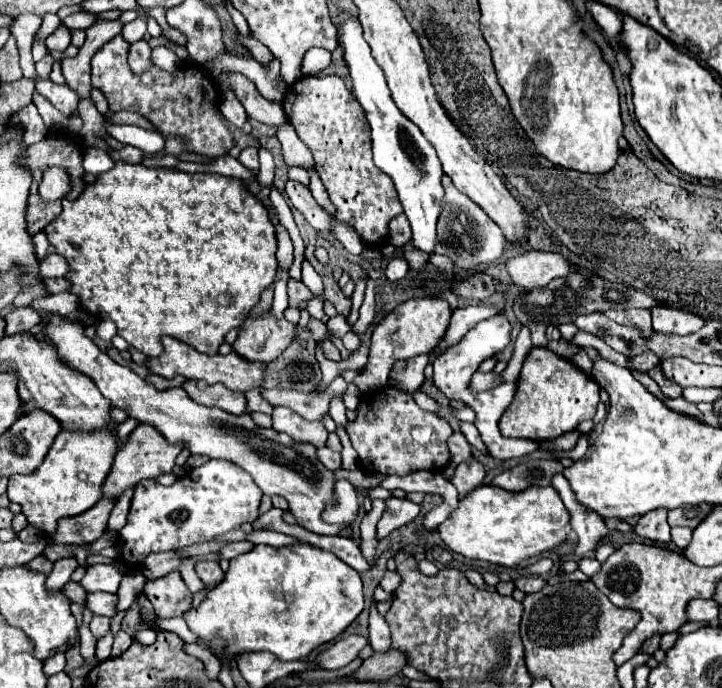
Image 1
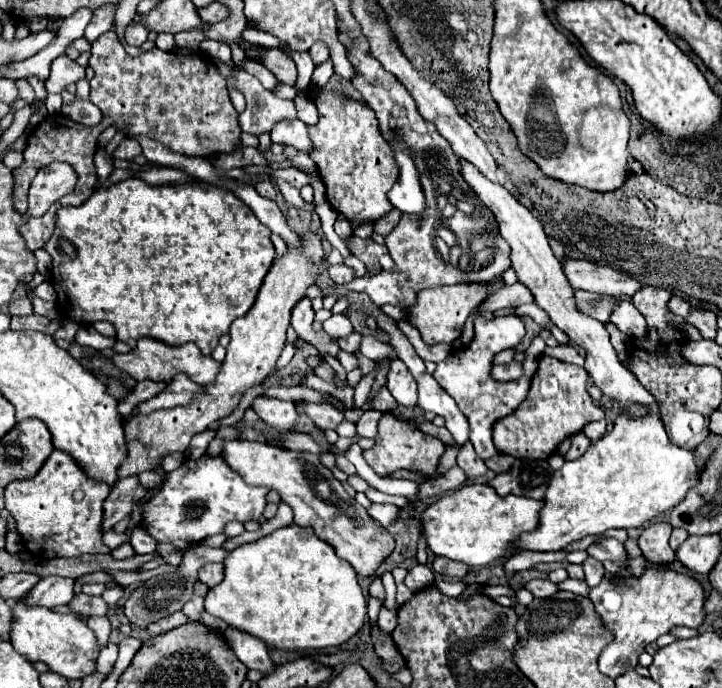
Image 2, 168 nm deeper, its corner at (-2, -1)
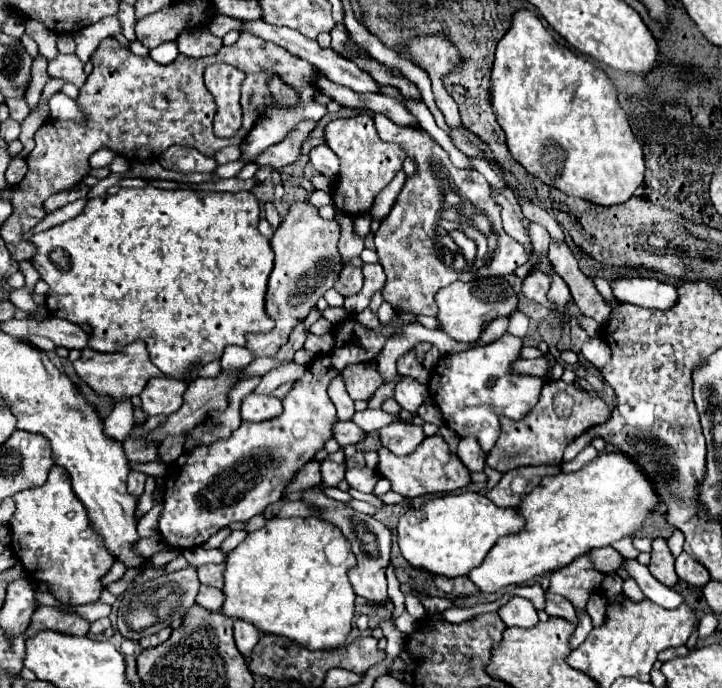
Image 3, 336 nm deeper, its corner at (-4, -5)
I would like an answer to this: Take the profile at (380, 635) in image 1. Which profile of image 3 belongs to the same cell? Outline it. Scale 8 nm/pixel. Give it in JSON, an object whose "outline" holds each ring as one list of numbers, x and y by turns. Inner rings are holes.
{"outline":[[233,530,231,532,231,536,221,544,221,548,223,548,223,552,231,552,239,542,243,542,247,538,247,532,245,530]]}

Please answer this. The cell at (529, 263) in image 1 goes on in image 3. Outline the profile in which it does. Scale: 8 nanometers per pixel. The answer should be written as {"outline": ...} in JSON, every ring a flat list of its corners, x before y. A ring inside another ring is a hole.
{"outline":[[617,278,611,280,611,288,619,302,631,302,643,308,669,310,677,302,677,288,653,278]]}

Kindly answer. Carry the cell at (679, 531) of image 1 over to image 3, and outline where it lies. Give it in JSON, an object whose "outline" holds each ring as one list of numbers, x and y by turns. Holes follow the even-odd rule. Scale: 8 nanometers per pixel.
{"outline":[[675,530,673,536,667,540,669,550,671,550,673,556,679,556,679,554,683,552,683,540,685,540,685,536,683,536,683,532,679,532,679,530]]}

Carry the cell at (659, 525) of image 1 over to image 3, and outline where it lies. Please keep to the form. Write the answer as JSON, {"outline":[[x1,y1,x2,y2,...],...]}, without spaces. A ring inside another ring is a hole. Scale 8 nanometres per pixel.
{"outline":[[655,538,653,540,653,550,651,550,651,562,649,562,649,572,665,586,673,586,679,578,675,574,675,558,671,556,671,550,667,548,665,538]]}

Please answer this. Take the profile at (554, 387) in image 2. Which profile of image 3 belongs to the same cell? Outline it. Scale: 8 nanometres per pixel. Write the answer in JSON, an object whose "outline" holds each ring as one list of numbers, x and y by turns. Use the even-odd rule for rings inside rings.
{"outline":[[547,380,541,398,535,408,523,418,523,420,503,420,499,440,495,442,495,448,487,454,487,464,499,472,509,472,519,466,539,466,539,464,561,464,565,446,587,432,593,426,605,424,609,420,609,406,603,402,601,396,595,392,583,394,573,384,565,384,563,380],[557,392,567,392,573,396,573,412,567,418,559,418,553,410,553,398]]}

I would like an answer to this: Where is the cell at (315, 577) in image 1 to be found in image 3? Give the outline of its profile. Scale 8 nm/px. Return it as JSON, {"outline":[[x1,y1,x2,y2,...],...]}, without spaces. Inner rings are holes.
{"outline":[[315,516,309,518,271,518,261,530,249,532,247,538,227,556,225,562,225,600,221,612,235,620,253,624,261,634,289,638,291,642,311,650,335,650,347,644,355,616,355,592,347,578,347,568,353,562,349,554,341,566,331,566,325,558,325,546,339,538,341,532]]}

